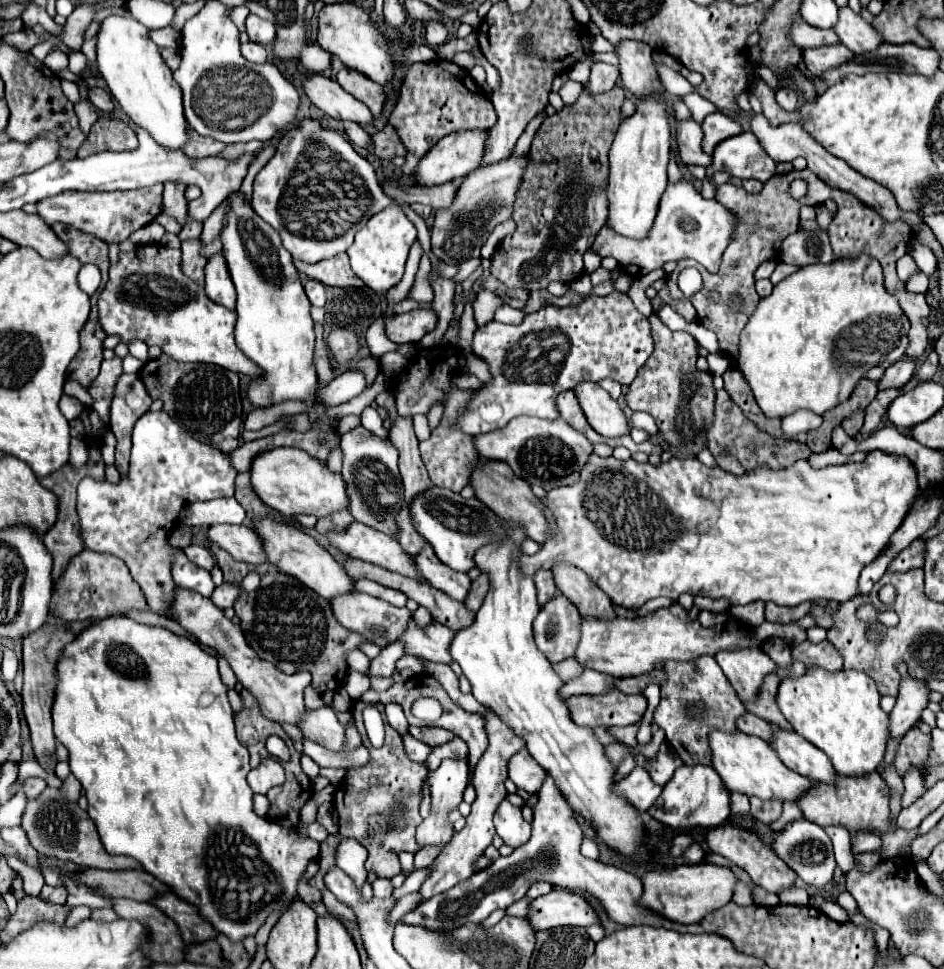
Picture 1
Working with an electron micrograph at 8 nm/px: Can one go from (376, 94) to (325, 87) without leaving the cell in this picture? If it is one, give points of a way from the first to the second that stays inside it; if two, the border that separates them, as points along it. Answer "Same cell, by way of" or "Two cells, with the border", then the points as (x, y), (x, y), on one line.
Two cells, with the border (336, 80), (343, 90), (346, 90), (357, 100), (363, 102), (365, 106), (368, 106), (374, 117)

